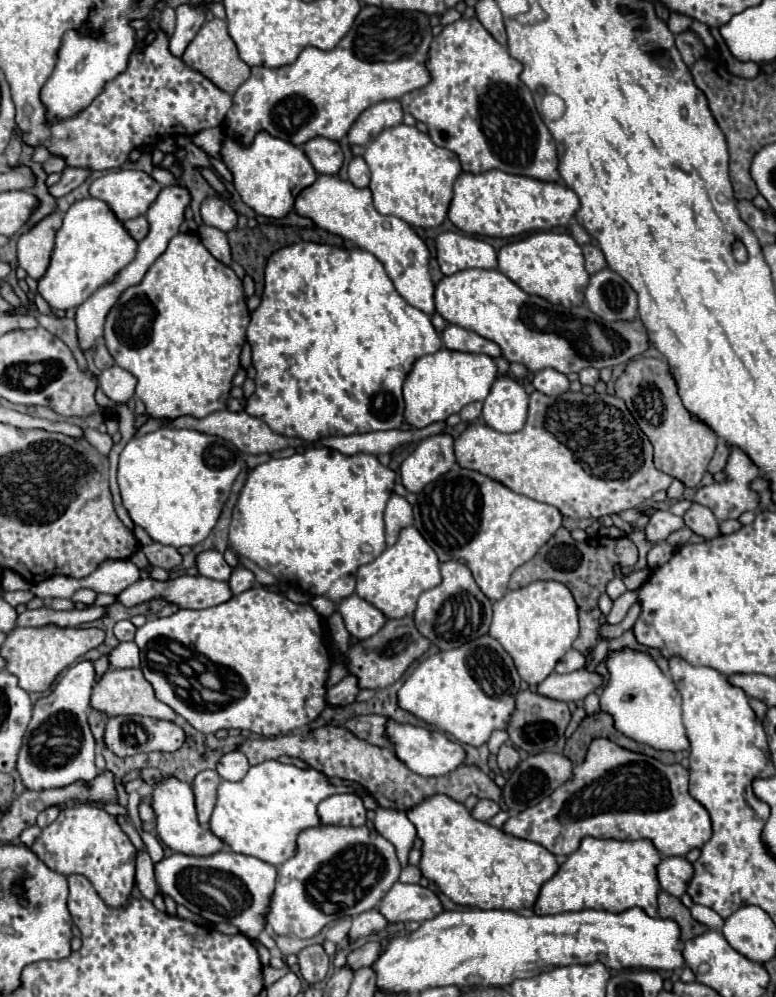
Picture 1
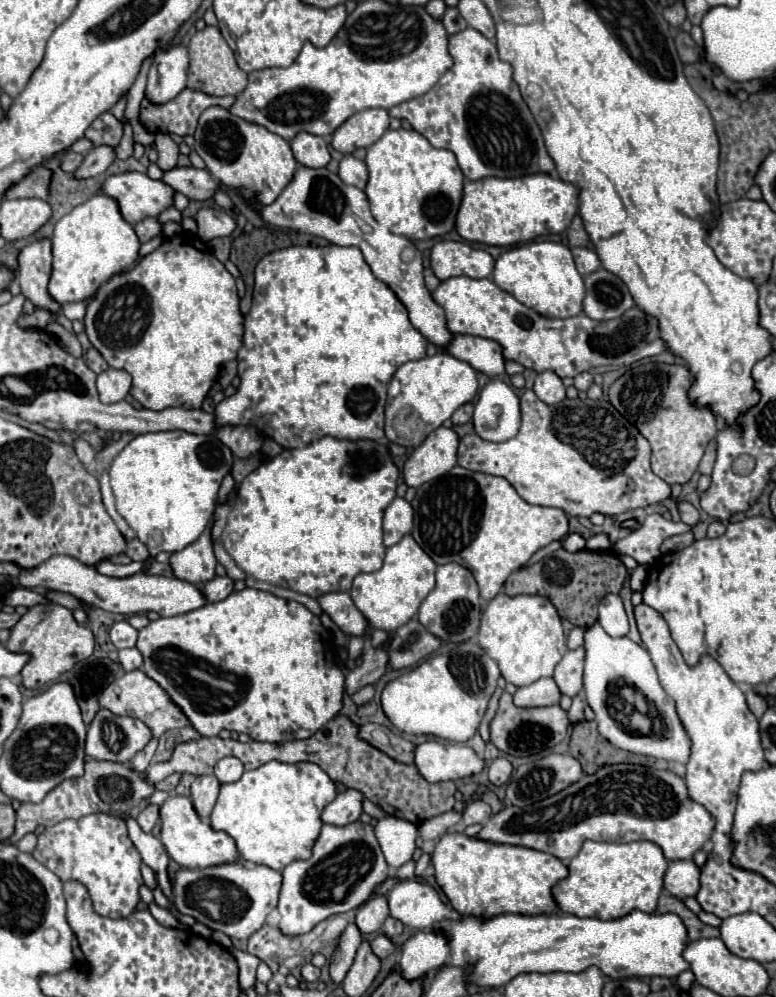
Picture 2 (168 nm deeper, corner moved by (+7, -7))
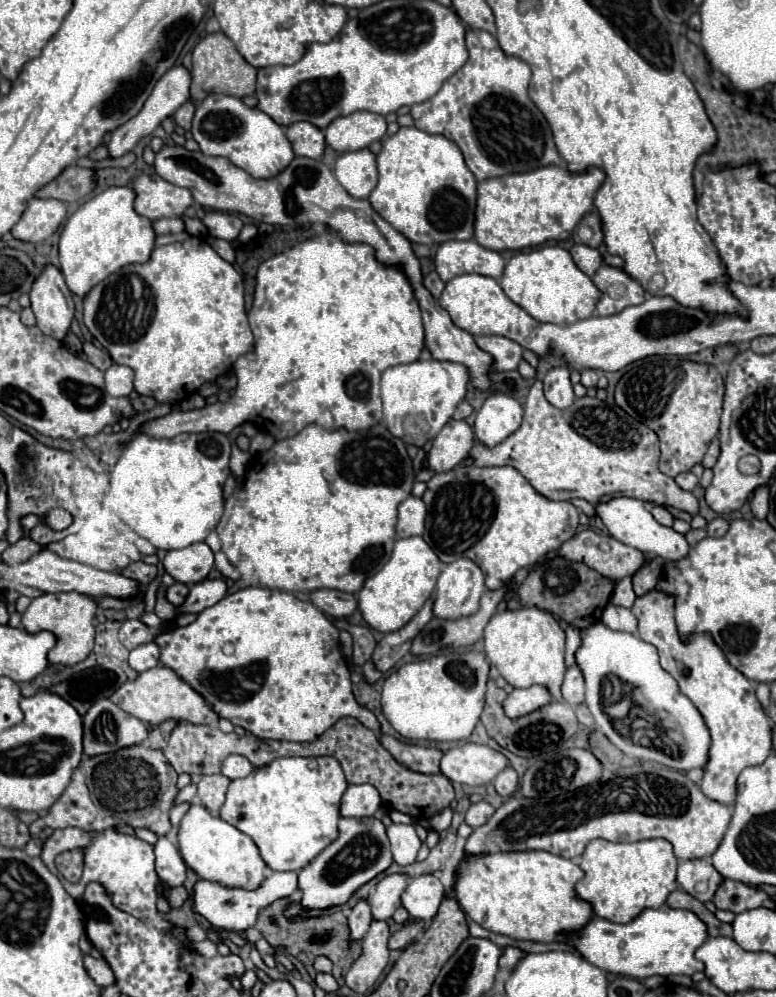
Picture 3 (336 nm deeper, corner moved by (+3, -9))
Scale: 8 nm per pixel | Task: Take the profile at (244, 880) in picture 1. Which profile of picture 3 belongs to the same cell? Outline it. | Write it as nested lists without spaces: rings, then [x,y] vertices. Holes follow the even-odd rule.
[[[273,872],[269,874],[263,884],[255,890],[243,888],[227,888],[217,882],[197,880],[193,886],[193,912],[201,914],[211,926],[223,928],[229,932],[245,932],[257,924],[257,916],[263,908],[271,906],[279,898],[289,898],[297,892],[297,874],[295,872]]]

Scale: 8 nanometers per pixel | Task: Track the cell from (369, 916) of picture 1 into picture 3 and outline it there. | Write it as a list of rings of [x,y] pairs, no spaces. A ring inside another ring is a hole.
[[[391,874],[375,886],[375,892],[369,898],[373,920],[389,920],[393,916],[401,906],[401,892],[405,890],[407,880],[409,878],[403,874]]]

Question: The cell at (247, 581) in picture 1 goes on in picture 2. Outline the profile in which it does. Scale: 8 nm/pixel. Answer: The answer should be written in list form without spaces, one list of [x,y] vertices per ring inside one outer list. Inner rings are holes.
[[[215,576],[213,580],[199,586],[199,590],[207,602],[219,602],[233,592],[233,580],[229,576]]]

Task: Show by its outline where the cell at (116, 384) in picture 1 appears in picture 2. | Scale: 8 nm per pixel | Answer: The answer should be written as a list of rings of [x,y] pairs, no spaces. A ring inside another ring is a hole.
[[[109,368],[97,376],[97,390],[105,404],[113,404],[123,400],[129,394],[131,376],[125,370]]]

